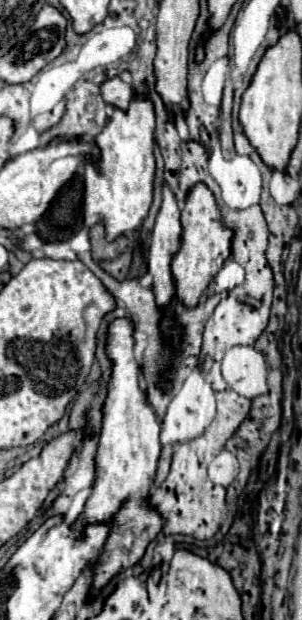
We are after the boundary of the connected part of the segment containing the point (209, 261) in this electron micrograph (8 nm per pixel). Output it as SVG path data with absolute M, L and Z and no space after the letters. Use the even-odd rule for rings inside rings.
M203 183L195 185L185 201L185 207L181 211L181 225L183 225L183 237L181 237L181 249L171 261L171 273L175 277L177 297L189 305L195 307L199 299L203 297L203 291L207 289L209 281L217 275L217 271L223 267L227 257L231 255L231 237L235 237L233 229L227 229L223 225L223 217L219 211L219 205L215 201L215 195L211 189Z

